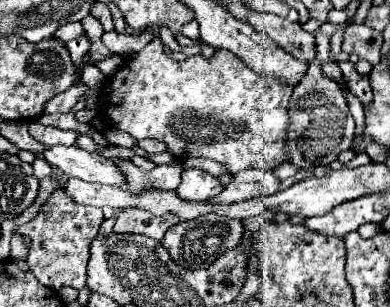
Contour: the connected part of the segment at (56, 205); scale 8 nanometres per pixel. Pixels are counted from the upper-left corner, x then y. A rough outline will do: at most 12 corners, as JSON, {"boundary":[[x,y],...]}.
{"boundary":[[57,190],[17,228],[53,290],[85,288],[101,208]]}

